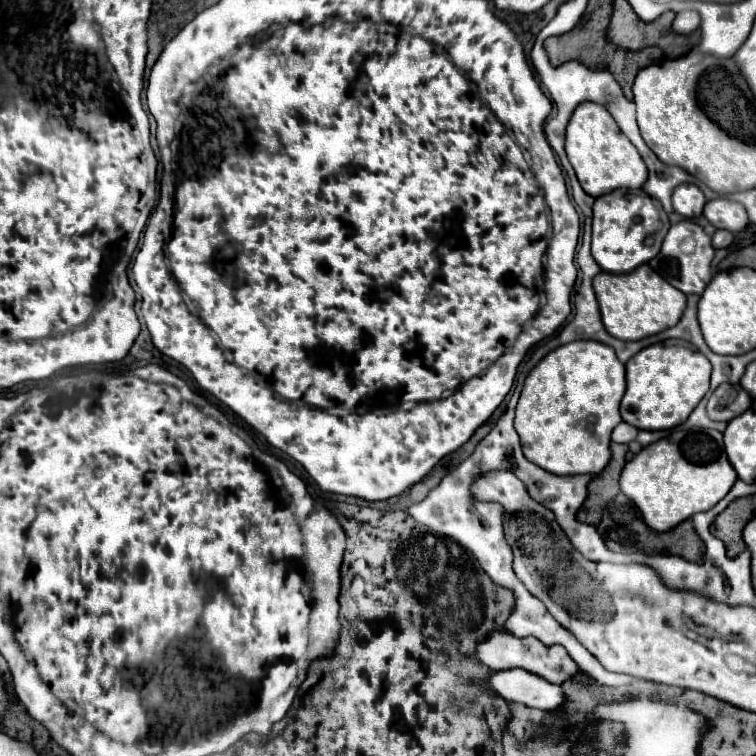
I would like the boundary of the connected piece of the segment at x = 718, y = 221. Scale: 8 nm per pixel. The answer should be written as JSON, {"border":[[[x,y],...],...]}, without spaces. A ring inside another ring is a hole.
{"border":[[[714,199],[708,201],[704,207],[704,217],[716,227],[716,229],[726,229],[732,233],[742,231],[748,225],[748,215],[746,209],[730,199]]]}

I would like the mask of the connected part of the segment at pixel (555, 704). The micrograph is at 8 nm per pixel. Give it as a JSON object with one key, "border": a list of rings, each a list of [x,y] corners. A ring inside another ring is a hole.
{"border":[[[524,669],[496,671],[486,681],[498,695],[508,703],[522,703],[526,707],[554,711],[564,705],[566,695],[560,685],[552,685],[538,675],[532,675]]]}

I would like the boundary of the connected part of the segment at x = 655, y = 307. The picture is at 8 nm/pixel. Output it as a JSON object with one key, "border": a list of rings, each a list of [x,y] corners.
{"border":[[[640,265],[626,275],[602,271],[594,279],[594,291],[606,331],[622,341],[640,341],[644,337],[670,329],[680,321],[686,309],[686,295],[670,287],[670,283],[666,283],[656,271],[650,269],[650,265]]]}

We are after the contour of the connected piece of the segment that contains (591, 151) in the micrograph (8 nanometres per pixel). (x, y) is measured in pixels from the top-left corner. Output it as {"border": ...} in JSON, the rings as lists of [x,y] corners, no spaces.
{"border":[[[582,103],[576,107],[566,127],[566,153],[582,189],[594,197],[606,195],[618,187],[640,189],[648,179],[646,165],[636,147],[620,131],[618,123],[606,111],[606,107],[598,103]]]}

